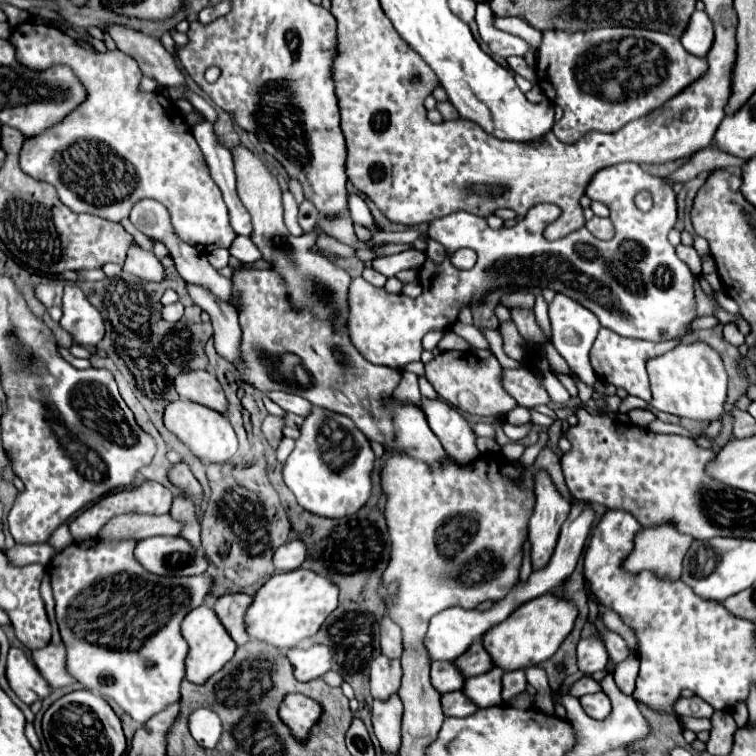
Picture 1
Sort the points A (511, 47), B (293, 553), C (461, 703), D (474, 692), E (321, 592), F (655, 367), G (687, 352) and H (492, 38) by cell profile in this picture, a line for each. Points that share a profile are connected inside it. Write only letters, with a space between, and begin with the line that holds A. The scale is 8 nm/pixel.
A H
B
C
D
E
F G

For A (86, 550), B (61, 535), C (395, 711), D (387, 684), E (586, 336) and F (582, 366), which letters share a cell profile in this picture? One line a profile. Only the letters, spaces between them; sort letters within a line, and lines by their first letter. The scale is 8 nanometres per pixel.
A
B
C
D
E F

